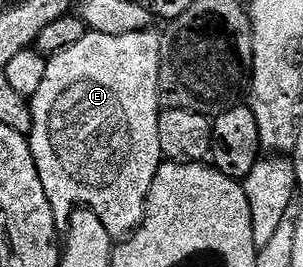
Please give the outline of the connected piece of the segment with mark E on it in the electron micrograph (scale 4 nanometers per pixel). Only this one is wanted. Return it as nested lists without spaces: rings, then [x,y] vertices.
[[[148,29],[124,35],[91,31],[77,45],[50,56],[45,77],[37,93],[30,96],[33,126],[29,136],[31,152],[45,185],[45,197],[53,209],[56,224],[65,225],[76,209],[86,209],[101,217],[112,240],[130,236],[143,223],[149,189],[165,161],[157,125],[161,114],[159,98],[160,36]]]

